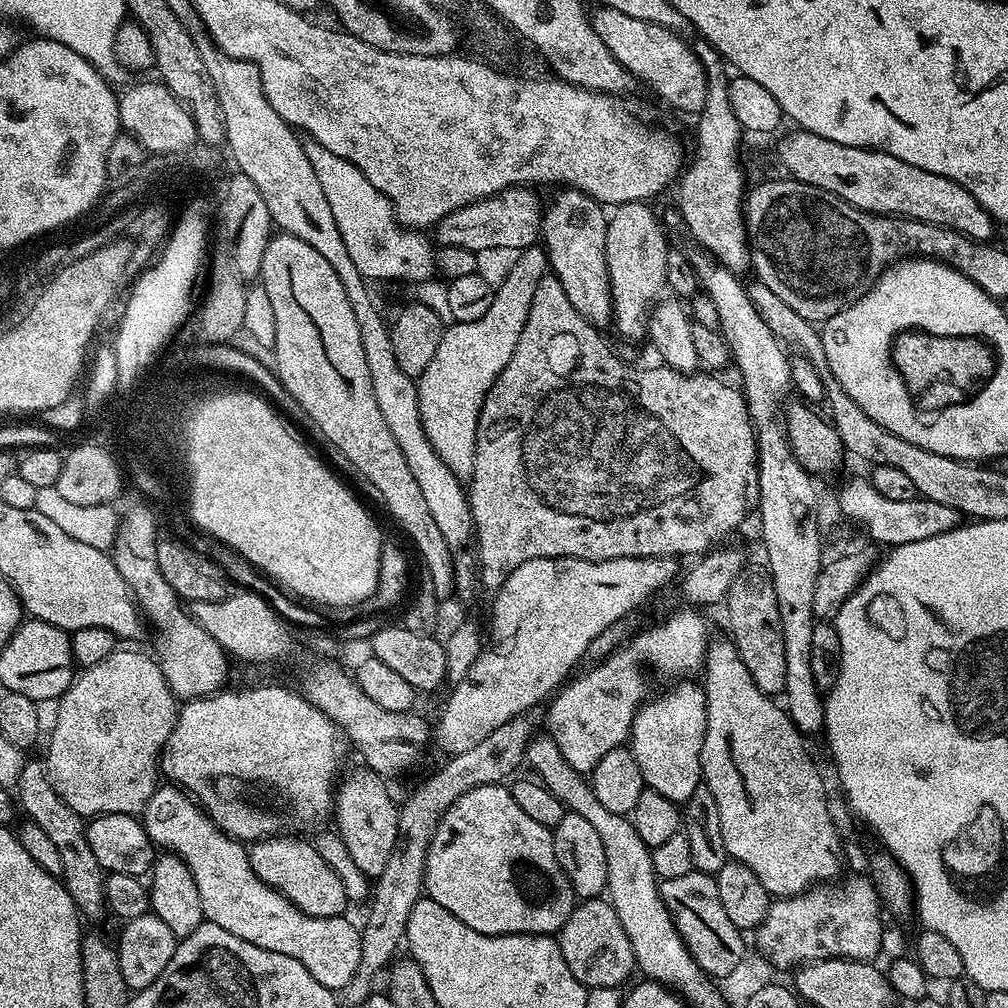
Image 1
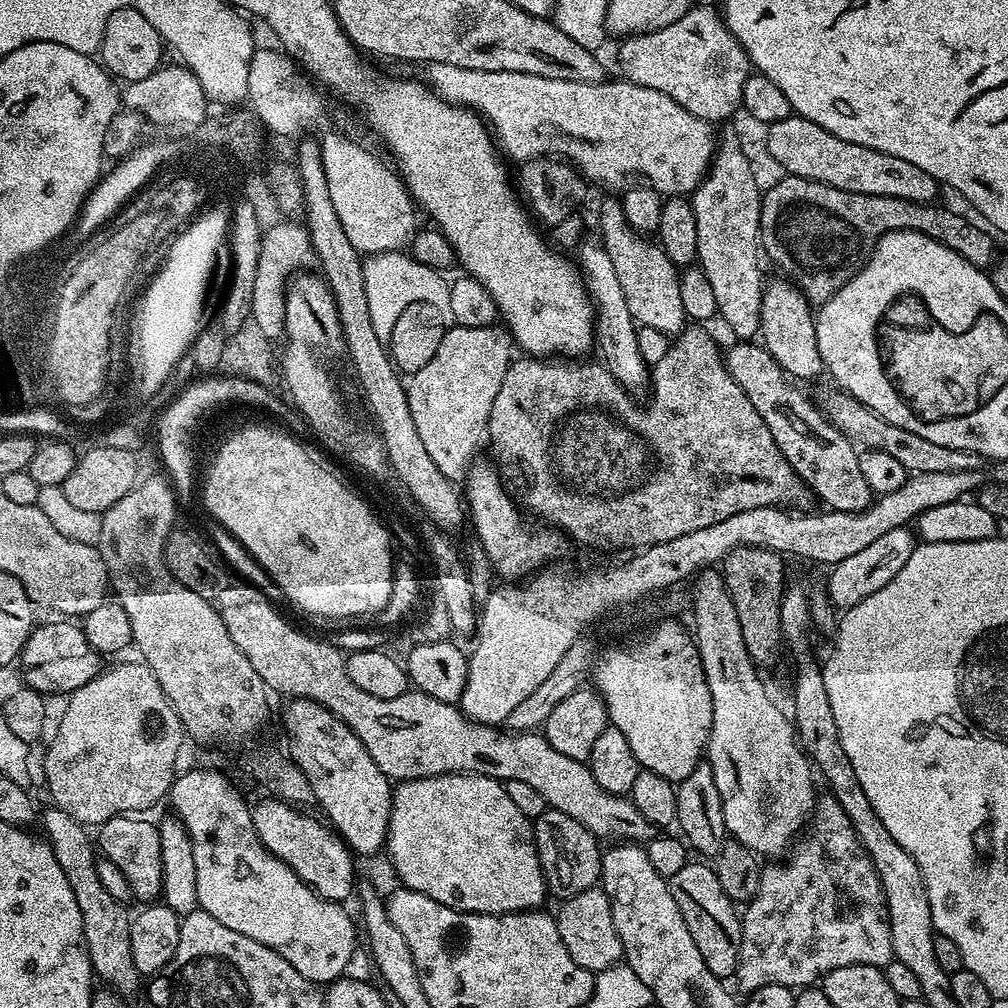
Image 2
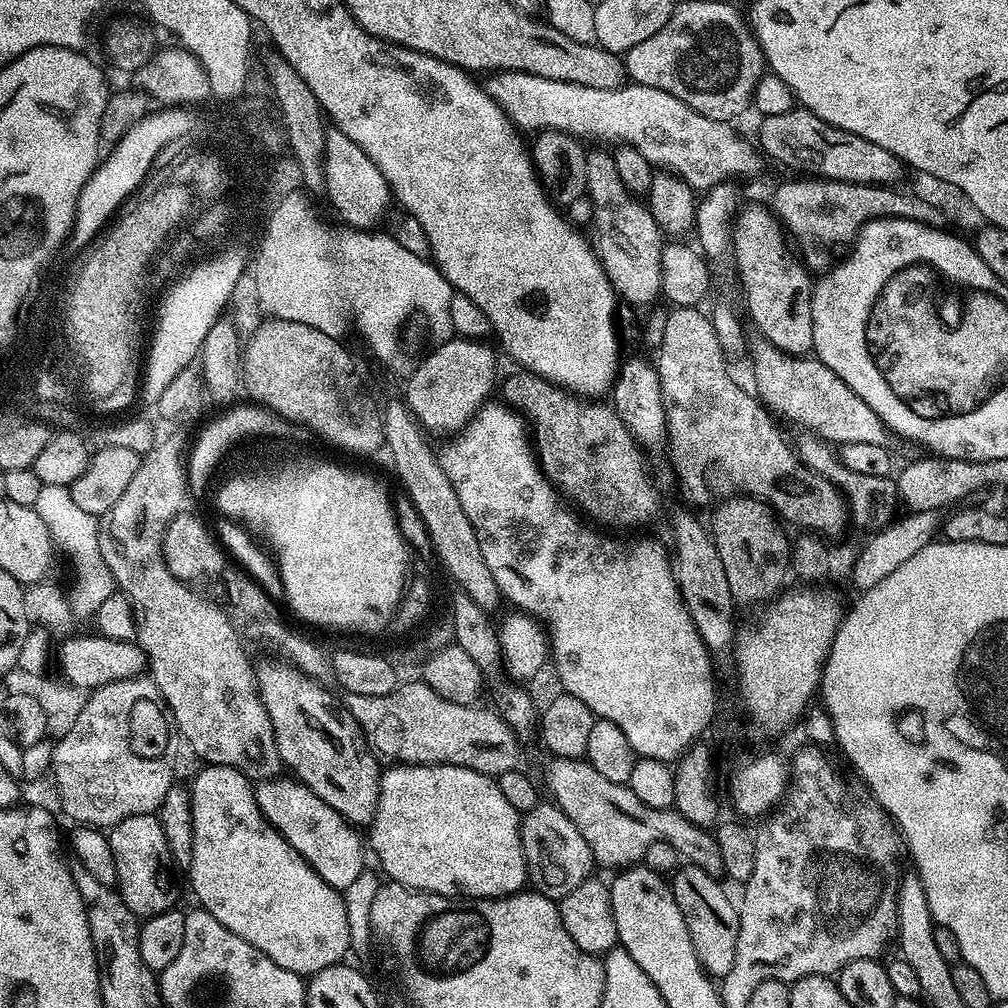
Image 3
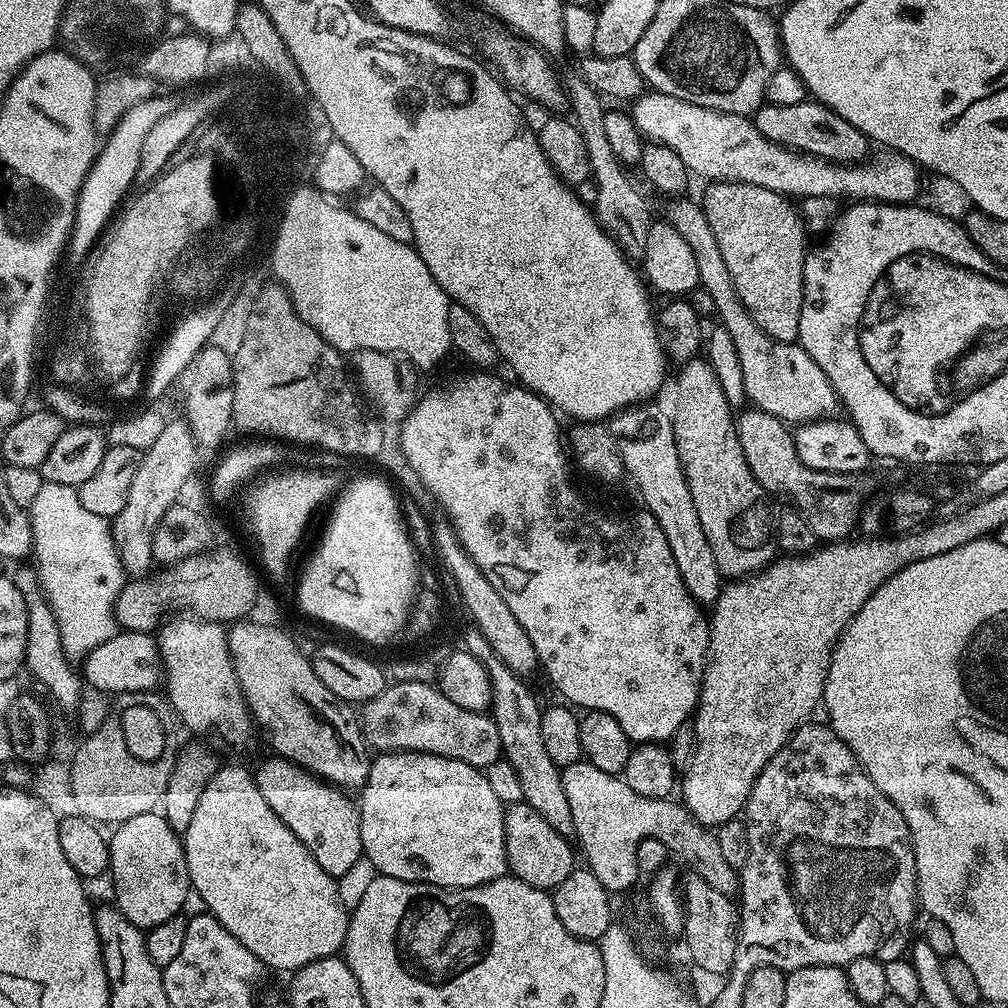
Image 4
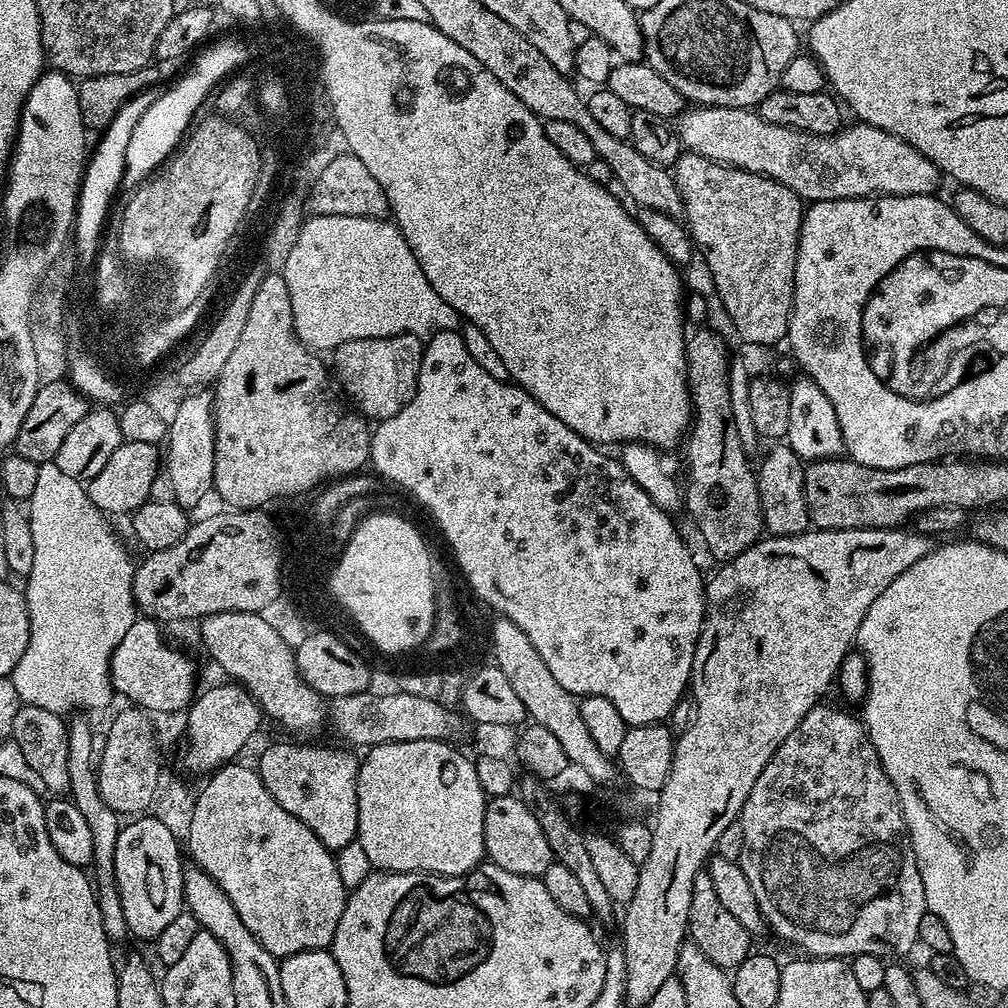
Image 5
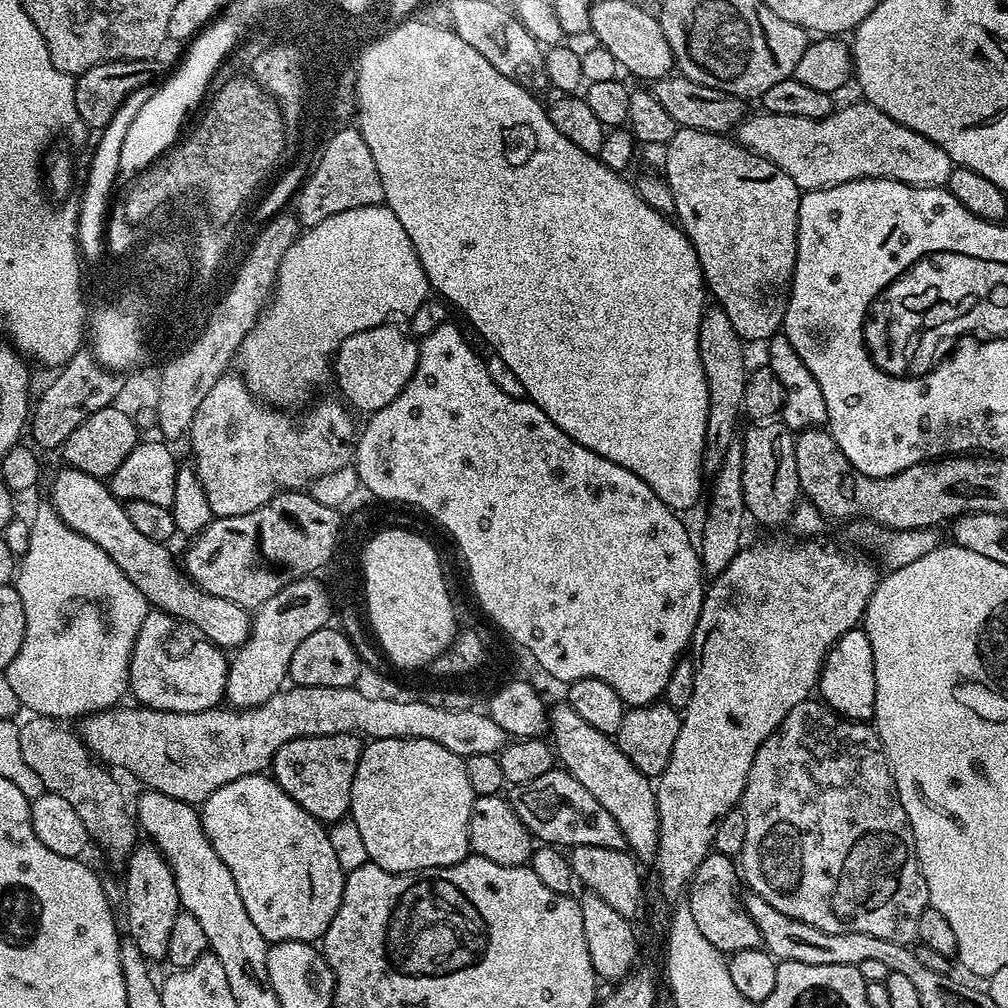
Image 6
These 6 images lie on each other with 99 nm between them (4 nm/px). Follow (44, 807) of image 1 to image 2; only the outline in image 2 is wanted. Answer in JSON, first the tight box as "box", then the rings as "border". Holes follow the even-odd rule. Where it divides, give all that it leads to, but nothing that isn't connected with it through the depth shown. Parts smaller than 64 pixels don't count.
{"box":[42,806,142,994],"border":[[[48,806],[45,812],[43,809],[42,820],[43,816],[43,835],[54,850],[54,858],[58,858],[58,866],[62,866],[62,874],[66,874],[66,882],[70,882],[70,890],[74,890],[74,898],[78,901],[78,911],[82,913],[84,945],[92,963],[92,971],[99,979],[101,976],[104,979],[101,981],[112,991],[129,994],[142,984],[142,977],[136,971],[134,958],[130,954],[130,912],[127,912],[128,908],[123,903],[110,896],[98,878],[98,856],[89,829],[55,806]]]}

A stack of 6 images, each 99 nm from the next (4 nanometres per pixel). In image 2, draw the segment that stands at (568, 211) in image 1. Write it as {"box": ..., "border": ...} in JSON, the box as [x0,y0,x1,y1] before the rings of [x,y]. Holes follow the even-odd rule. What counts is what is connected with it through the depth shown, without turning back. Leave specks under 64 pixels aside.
{"box":[578,242,650,394],"border":[[[599,242],[581,243],[578,248],[580,260],[578,267],[588,294],[594,305],[594,344],[600,348],[599,359],[606,371],[620,383],[620,386],[632,394],[638,393],[640,387],[650,380],[650,364],[644,361],[644,352],[640,349],[640,340],[636,337],[638,325],[632,319],[630,306],[626,306],[626,294],[622,294],[622,285],[618,282],[618,274],[614,274],[614,262],[610,262],[610,254],[606,254],[604,245]]]}

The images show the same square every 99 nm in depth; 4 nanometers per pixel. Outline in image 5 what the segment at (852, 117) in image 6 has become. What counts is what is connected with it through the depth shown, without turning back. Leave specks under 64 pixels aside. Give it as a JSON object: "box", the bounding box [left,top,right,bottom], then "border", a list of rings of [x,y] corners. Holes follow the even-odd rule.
{"box":[674,106,942,202],"border":[[[692,106],[680,113],[674,129],[687,151],[697,152],[699,156],[716,160],[720,164],[729,164],[731,168],[768,176],[782,186],[794,190],[794,194],[798,194],[805,202],[863,196],[931,196],[937,191],[935,188],[939,186],[940,180],[942,181],[940,168],[934,166],[934,162],[930,162],[926,154],[914,150],[914,146],[910,146],[902,138],[863,122],[852,122],[849,128],[848,125],[841,127],[832,136],[819,136],[786,126],[774,126],[774,122],[766,122],[760,117],[759,111],[751,108]]]}

